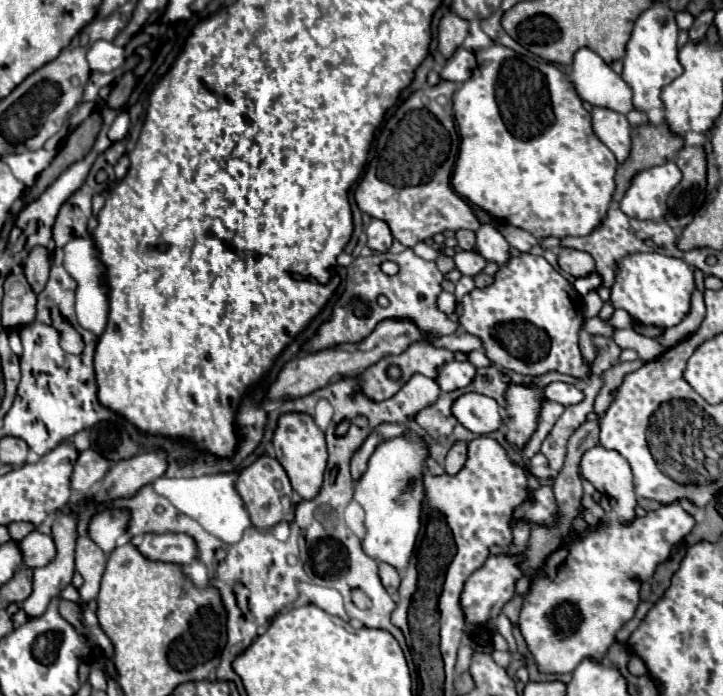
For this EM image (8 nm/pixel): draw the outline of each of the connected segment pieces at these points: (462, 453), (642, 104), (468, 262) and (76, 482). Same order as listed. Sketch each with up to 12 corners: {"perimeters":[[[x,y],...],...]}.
{"perimeters":[[[454,442],[444,470],[456,474],[466,462],[466,442]],[[654,2],[634,22],[622,78],[634,108],[662,108],[682,74],[678,26]],[[456,252],[454,262],[466,276],[476,276],[486,260],[476,252]],[[94,450],[80,452],[72,488],[90,490],[110,468]]]}

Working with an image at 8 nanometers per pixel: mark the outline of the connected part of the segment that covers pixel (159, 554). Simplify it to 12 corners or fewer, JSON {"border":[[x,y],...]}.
{"border":[[144,534],[138,550],[150,560],[190,564],[192,536]]}

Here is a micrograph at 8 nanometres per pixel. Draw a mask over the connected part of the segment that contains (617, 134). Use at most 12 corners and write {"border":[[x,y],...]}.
{"border":[[594,108],[596,136],[626,160],[630,124],[626,116],[608,108]]}

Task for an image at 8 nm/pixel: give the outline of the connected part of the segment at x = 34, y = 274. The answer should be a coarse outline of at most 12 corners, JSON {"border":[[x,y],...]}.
{"border":[[34,248],[24,262],[24,276],[36,294],[46,286],[50,258]]}

